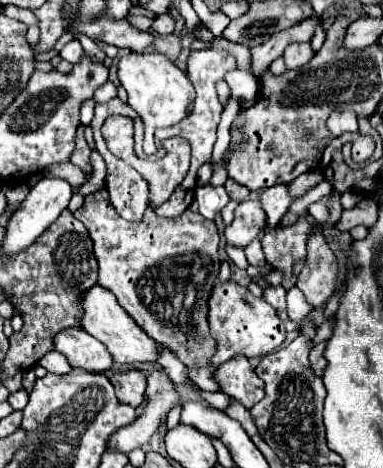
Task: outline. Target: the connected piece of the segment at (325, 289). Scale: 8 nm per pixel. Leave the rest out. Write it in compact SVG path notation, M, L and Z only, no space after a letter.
M322 233L310 235L306 265L298 275L296 287L304 293L306 301L314 309L326 305L328 297L334 293L336 273L338 273L338 263L324 235Z

